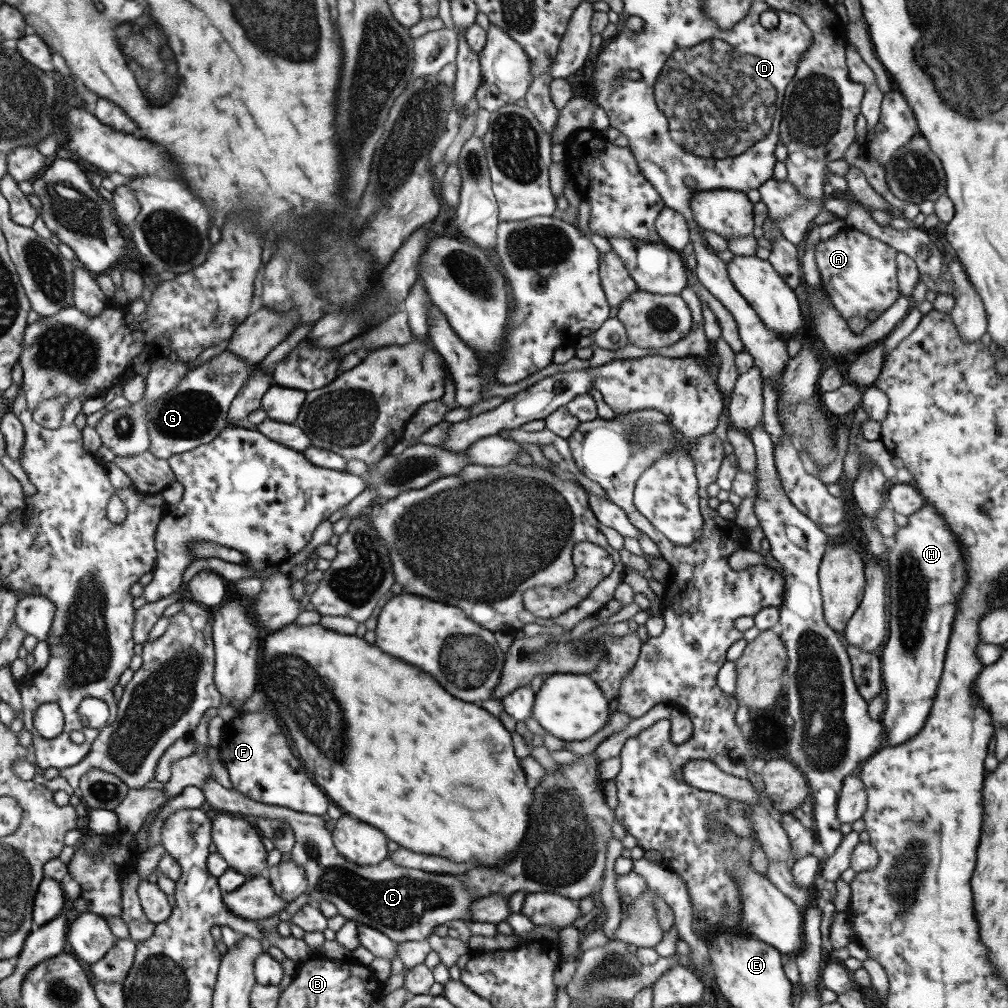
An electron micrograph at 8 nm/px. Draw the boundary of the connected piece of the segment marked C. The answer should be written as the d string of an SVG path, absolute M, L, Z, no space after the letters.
M211 777L203 781L200 790L205 802L219 812L239 812L277 819L290 828L294 844L289 859L298 863L305 873L307 888L303 893L307 894L308 904L315 906L322 900L331 902L346 921L369 926L395 942L426 940L433 928L448 924L451 920L467 920L469 917L469 905L475 898L465 890L460 876L403 868L393 864L389 856L375 866L357 866L335 850L330 833L325 830L325 822L320 816L255 802L235 789L221 787Z

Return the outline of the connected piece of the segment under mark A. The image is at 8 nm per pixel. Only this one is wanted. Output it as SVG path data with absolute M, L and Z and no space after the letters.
M843 226L835 235L817 242L814 260L820 274L822 292L856 335L863 332L881 312L889 309L900 295L896 280L896 250L861 234L851 226Z

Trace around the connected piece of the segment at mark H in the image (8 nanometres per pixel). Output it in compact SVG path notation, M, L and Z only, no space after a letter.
M924 502L921 508L915 510L913 514L909 514L909 516L907 516L907 524L901 526L901 528L897 528L897 532L893 534L893 537L887 540L888 547L882 556L882 560L887 570L887 607L889 608L889 630L887 630L887 632L889 632L889 634L887 634L887 642L885 642L883 649L879 651L882 685L885 690L885 695L883 696L885 708L883 708L879 716L879 721L881 726L883 726L883 736L886 738L884 745L886 746L899 746L899 744L903 744L903 742L907 742L907 740L914 738L915 734L923 728L925 718L927 718L927 714L929 714L929 710L931 710L931 704L934 700L940 674L943 670L942 664L944 656L946 655L947 643L949 642L949 635L951 634L951 624L954 620L957 601L959 601L958 595L966 580L966 573L958 542L959 540L955 538L955 534L949 530L949 526L943 522L943 518L935 512L935 508L933 508L929 502Z

